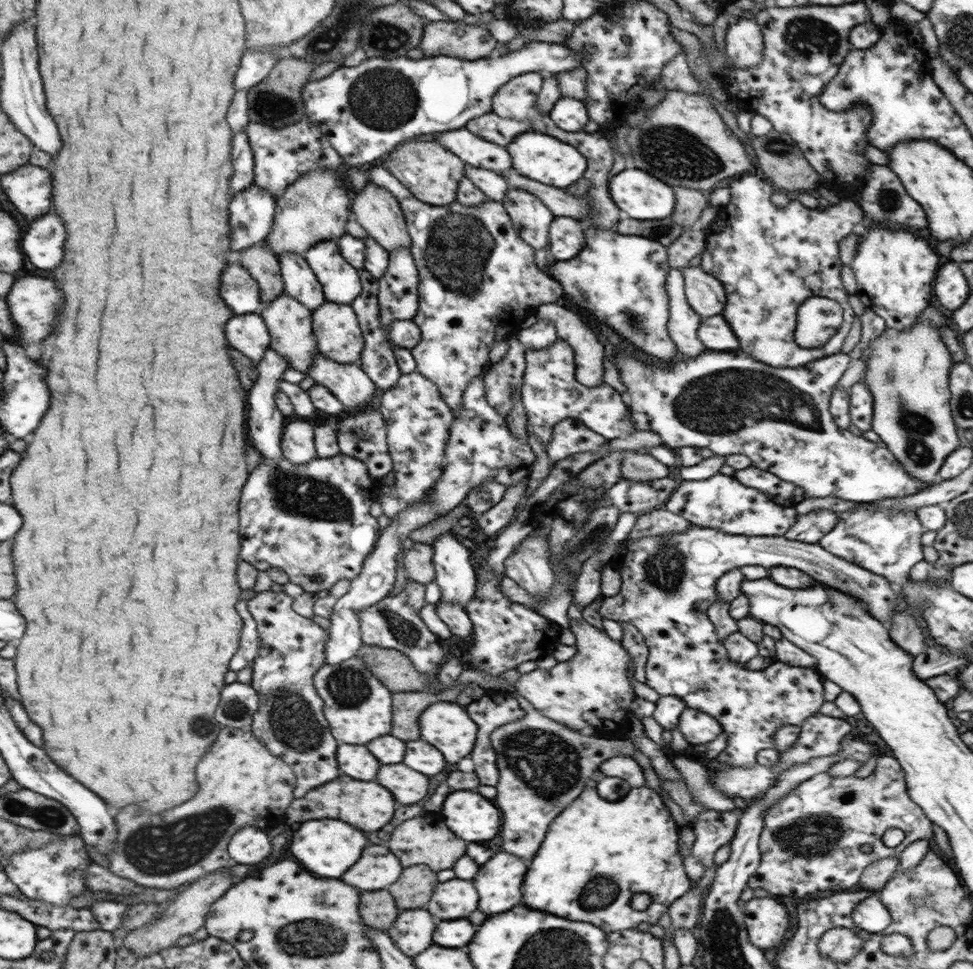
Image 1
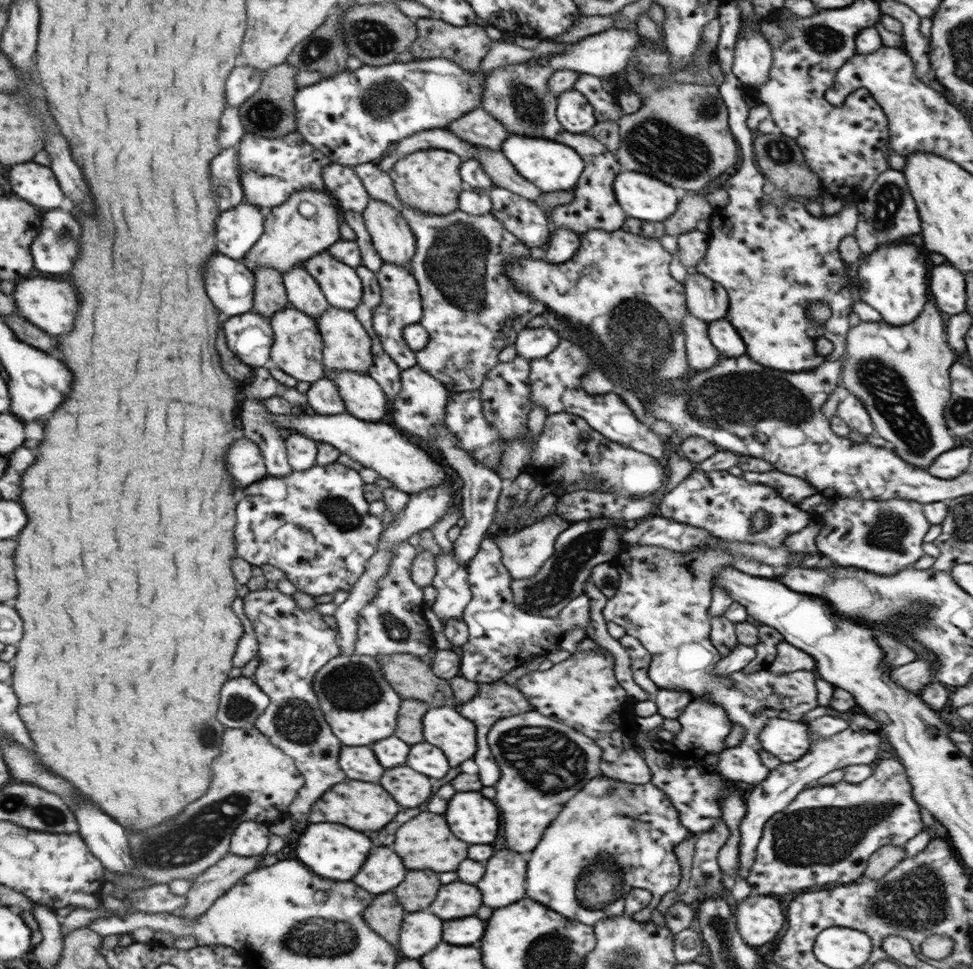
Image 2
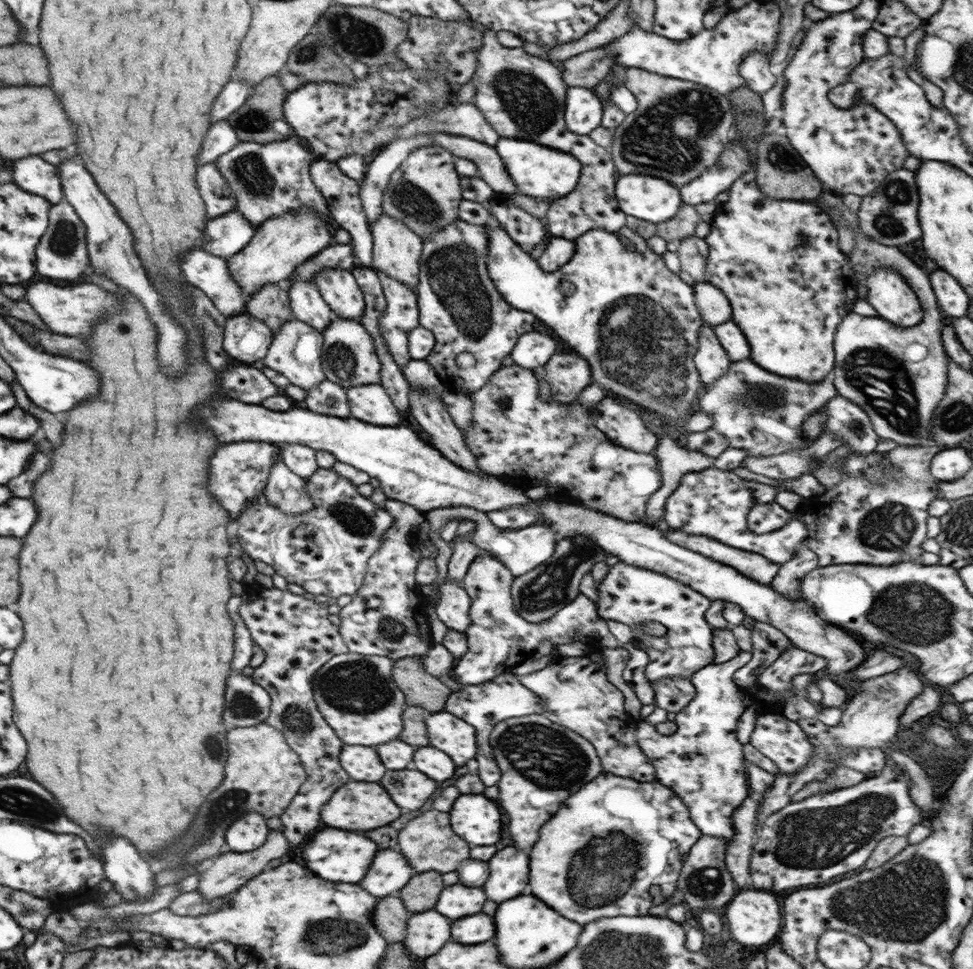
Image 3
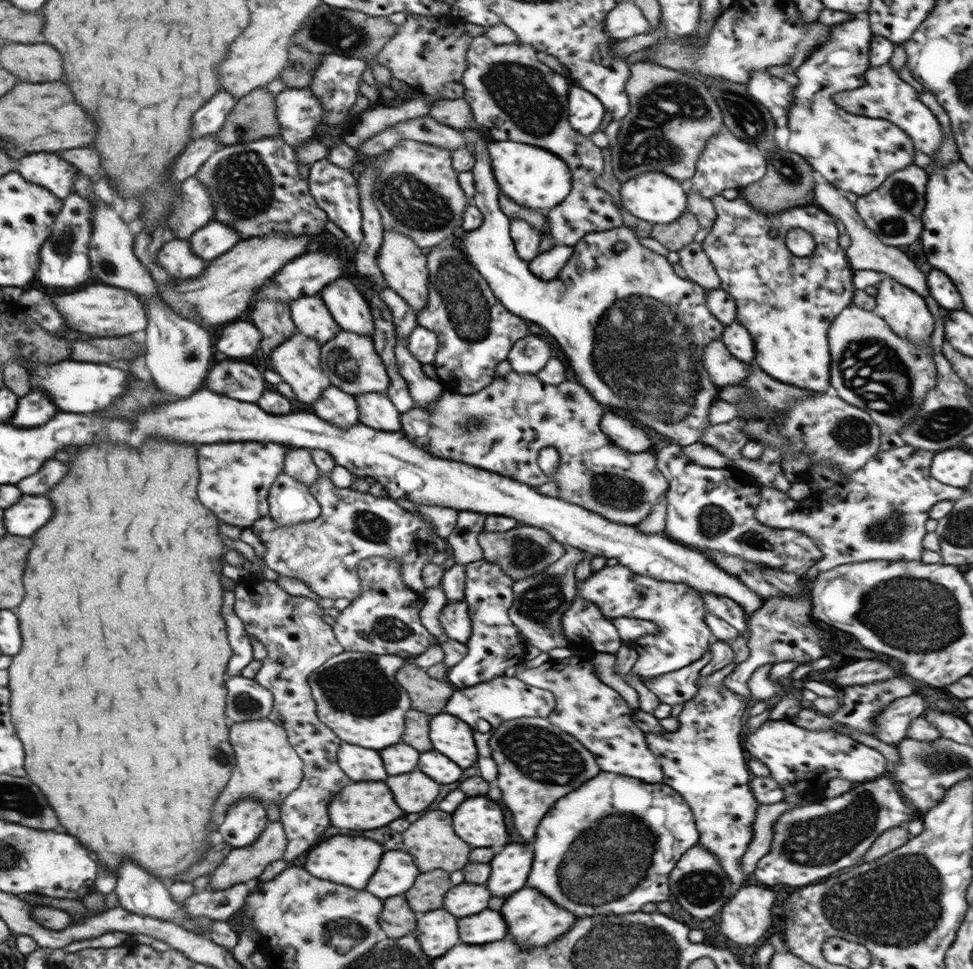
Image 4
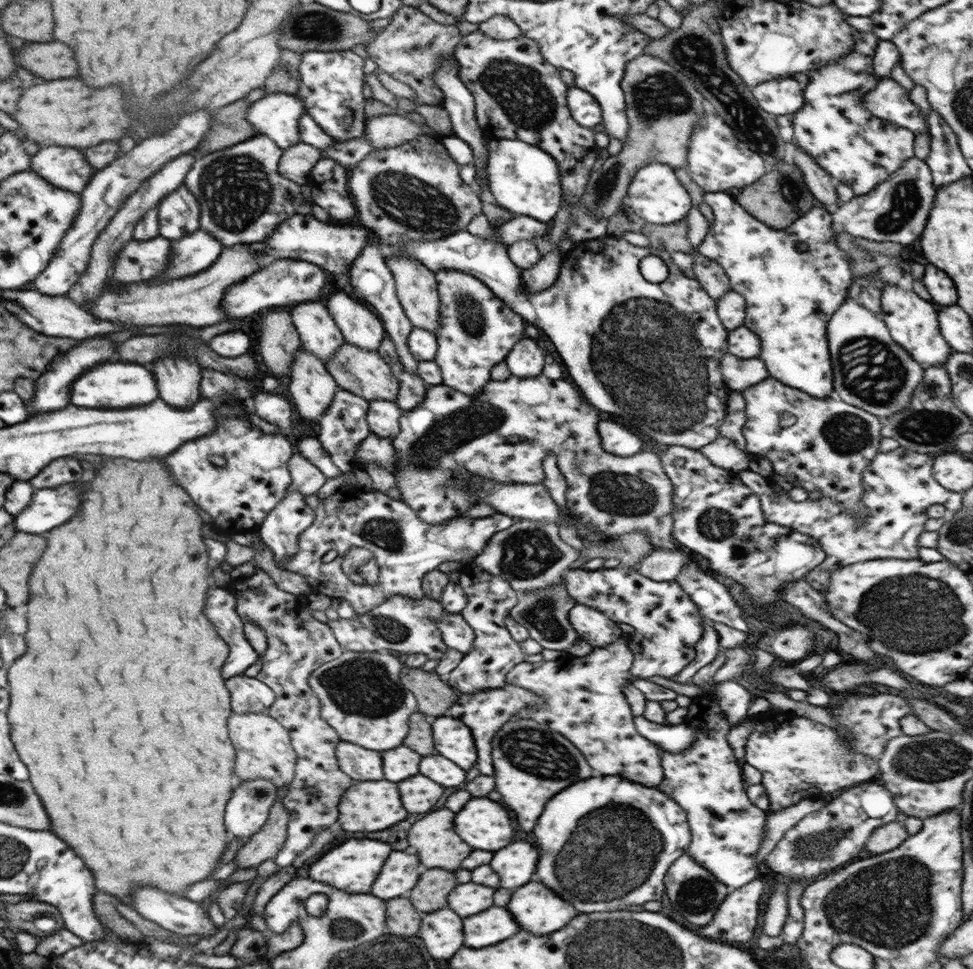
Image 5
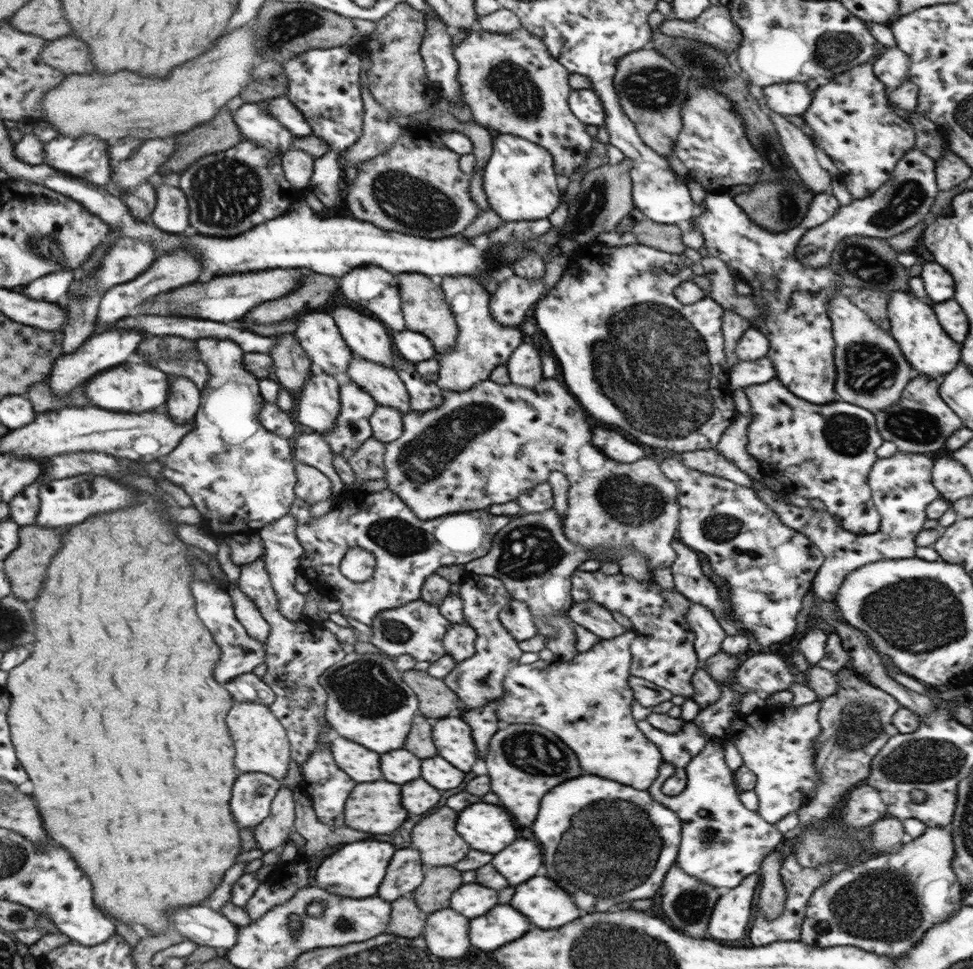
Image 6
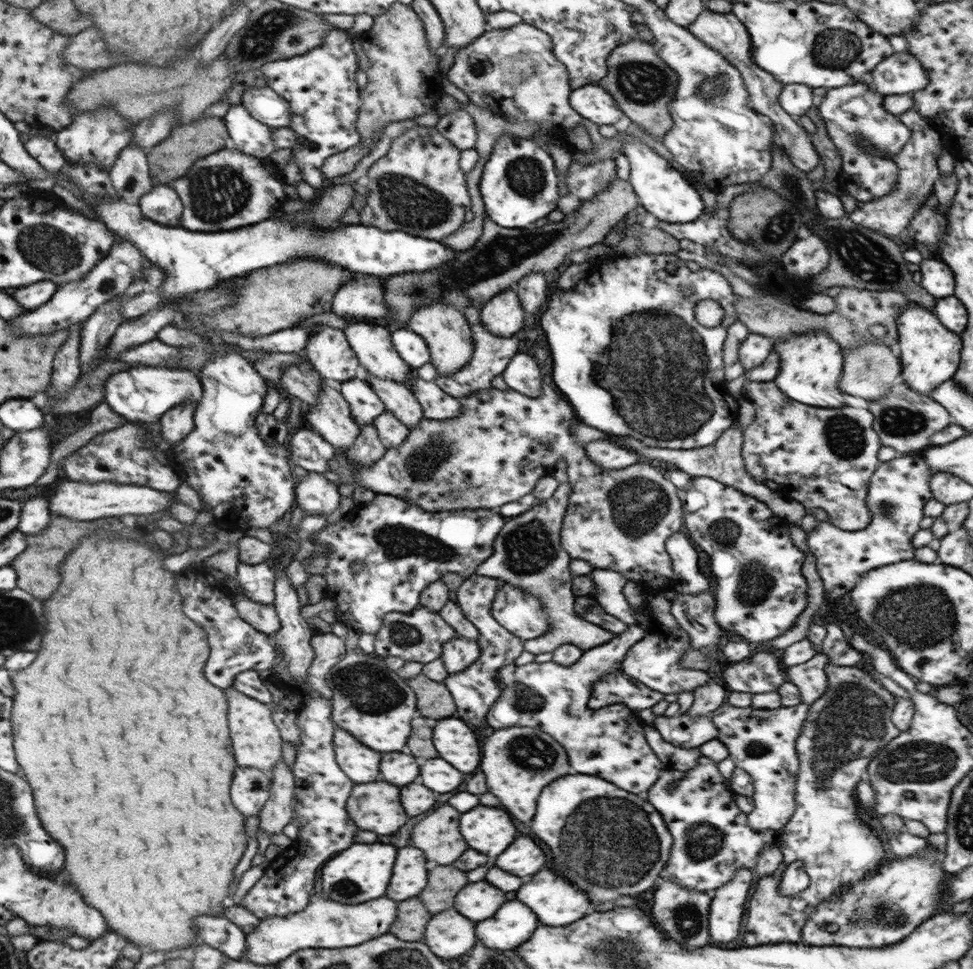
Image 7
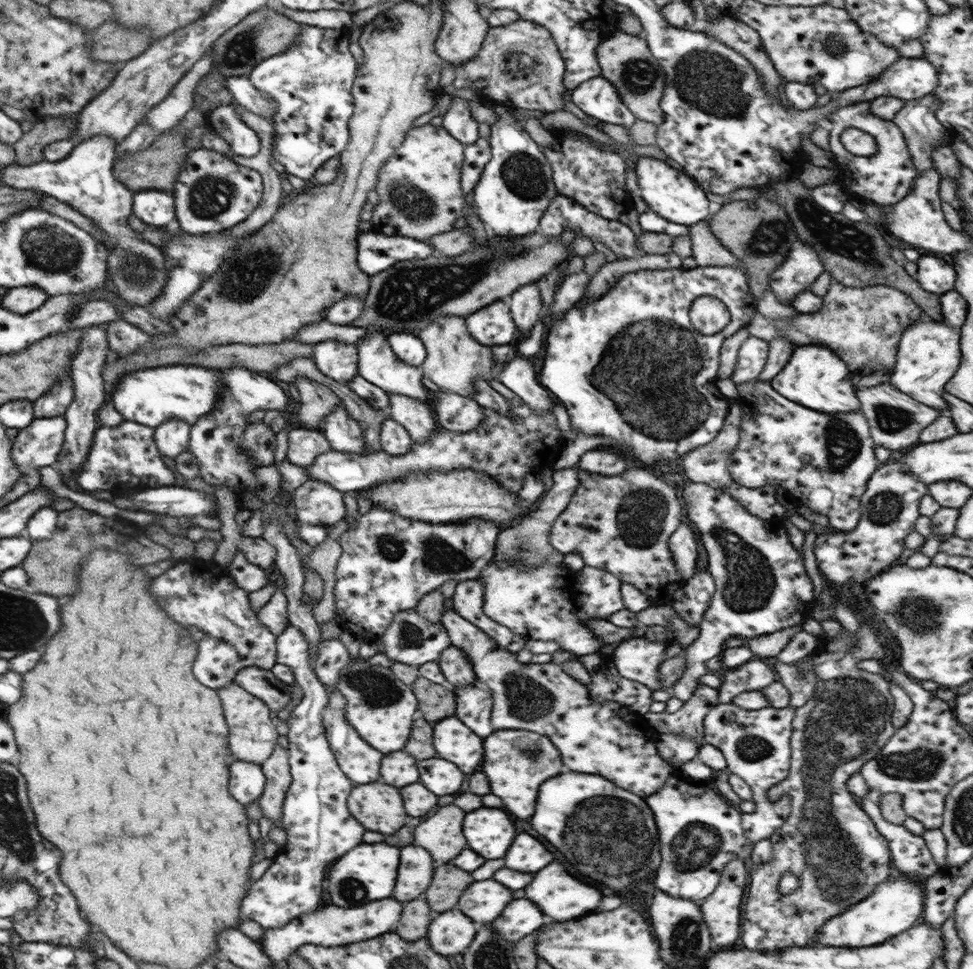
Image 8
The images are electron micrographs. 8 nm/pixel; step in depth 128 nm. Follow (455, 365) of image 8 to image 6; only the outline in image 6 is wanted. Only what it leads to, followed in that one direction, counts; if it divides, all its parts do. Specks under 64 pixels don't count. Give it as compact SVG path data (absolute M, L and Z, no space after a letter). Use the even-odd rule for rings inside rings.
M401 272L396 275L405 329L425 335L433 343L435 356L448 352L455 345L458 330L441 288L421 273Z

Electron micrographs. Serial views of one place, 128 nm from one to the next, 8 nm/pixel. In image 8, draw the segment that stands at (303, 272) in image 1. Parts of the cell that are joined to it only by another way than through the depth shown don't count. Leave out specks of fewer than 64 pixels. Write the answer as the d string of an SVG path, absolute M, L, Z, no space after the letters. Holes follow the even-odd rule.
M327 339L313 345L315 367L331 381L346 384L357 375L356 347L349 343Z

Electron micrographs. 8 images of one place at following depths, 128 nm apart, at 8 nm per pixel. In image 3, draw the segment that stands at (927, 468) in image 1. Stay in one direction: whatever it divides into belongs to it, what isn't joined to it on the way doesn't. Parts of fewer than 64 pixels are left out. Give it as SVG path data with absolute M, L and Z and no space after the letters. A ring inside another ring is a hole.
M824 188L817 201L825 202L832 209L838 209L841 213L839 221L851 227L855 237L855 246L848 255L851 264L859 263L867 266L869 270L873 267L895 269L897 273L901 273L905 283L918 297L923 312L923 317L917 325L905 328L887 323L877 316L849 312L837 324L833 336L834 390L865 412L879 439L893 440L898 446L931 447L934 442L930 434L930 421L935 406L945 395L949 358L945 355L939 336L945 318L938 308L927 272L915 265L897 247L883 246L865 238L857 226L856 214L843 205L839 194Z

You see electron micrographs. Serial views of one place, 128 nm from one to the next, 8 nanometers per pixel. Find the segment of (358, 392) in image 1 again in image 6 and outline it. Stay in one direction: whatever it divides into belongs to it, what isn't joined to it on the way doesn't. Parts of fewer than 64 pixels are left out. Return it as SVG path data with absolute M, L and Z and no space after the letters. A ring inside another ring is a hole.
M377 405L368 419L368 424L373 439L388 443L401 436L402 414L393 407Z

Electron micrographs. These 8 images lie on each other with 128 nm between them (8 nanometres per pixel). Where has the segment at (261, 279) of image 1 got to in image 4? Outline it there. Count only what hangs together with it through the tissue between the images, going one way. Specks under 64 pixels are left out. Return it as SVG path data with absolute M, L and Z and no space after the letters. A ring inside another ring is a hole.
M259 299L249 311L249 320L259 329L261 342L259 348L268 358L273 348L295 333L296 328L291 320L288 304L281 301Z

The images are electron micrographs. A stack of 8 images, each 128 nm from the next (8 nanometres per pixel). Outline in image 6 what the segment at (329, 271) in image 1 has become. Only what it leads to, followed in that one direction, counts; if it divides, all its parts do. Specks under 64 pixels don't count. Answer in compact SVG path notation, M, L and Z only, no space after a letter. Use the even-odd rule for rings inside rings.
M337 304L330 315L352 355L390 368L392 338L377 319L361 315L349 304Z

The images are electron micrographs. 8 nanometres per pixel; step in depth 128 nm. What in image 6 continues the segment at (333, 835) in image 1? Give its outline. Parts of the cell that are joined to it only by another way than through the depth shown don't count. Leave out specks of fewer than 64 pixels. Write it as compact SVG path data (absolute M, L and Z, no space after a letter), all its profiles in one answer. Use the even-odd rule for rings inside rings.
M365 840L365 842L351 842L339 848L335 854L325 858L316 865L314 886L333 892L337 896L349 896L349 898L367 898L377 892L377 886L383 878L385 866L389 864L389 858L393 854L393 846L387 842L377 840Z

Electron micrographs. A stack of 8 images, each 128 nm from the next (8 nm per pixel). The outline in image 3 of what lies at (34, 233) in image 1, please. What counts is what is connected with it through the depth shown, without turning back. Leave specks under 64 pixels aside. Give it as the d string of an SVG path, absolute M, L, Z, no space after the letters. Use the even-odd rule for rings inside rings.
M64 199L51 206L48 220L48 228L36 246L37 274L41 280L49 278L57 280L55 283L69 282L89 269L84 224Z

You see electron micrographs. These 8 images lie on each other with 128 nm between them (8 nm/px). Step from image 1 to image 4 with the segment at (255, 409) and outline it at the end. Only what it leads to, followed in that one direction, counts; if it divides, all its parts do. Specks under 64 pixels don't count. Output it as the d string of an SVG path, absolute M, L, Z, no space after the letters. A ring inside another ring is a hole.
M283 472L272 482L267 494L268 515L275 525L312 521L320 506L305 484Z

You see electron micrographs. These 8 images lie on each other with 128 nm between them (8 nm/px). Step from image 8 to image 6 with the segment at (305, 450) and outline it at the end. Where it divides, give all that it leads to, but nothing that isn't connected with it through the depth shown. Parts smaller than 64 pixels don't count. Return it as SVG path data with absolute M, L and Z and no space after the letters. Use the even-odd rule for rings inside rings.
M303 433L295 440L293 457L322 472L330 480L331 494L341 494L345 488L335 468L331 465L331 448L325 444L319 433Z

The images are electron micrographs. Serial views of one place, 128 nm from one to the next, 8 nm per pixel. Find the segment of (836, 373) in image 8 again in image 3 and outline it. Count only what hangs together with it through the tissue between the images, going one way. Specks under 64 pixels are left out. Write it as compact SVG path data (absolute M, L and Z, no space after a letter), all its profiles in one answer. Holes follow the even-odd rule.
M749 169L745 173L741 173L739 178L735 179L731 186L727 189L728 198L723 204L720 204L719 214L715 217L715 222L710 224L710 233L704 237L707 243L707 256L705 259L705 281L720 288L721 292L727 298L730 308L730 321L737 325L737 328L743 332L745 340L751 344L748 358L751 358L759 368L777 374L777 376L785 376L785 378L795 378L799 376L799 380L803 382L819 382L821 376L825 376L831 366L833 366L833 336L837 324L852 312L852 306L857 300L857 292L855 292L856 284L855 276L849 256L844 255L837 248L838 234L835 226L831 222L829 215L821 211L815 204L804 203L794 200L777 200L767 197L755 183L755 171Z

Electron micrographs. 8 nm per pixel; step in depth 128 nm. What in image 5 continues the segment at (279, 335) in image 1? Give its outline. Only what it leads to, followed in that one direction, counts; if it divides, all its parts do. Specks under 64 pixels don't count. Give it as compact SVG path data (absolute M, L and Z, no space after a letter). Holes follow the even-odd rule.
M301 346L288 368L288 379L283 383L285 396L290 398L301 421L314 424L329 407L338 387L324 370L324 364Z

